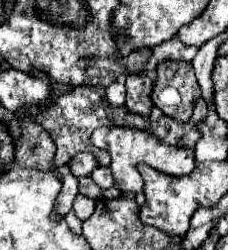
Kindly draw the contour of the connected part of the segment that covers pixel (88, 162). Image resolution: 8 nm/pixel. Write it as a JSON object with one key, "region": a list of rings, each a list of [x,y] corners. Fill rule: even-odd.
{"region":[[[84,151],[84,153],[78,153],[72,161],[70,161],[70,171],[76,175],[76,177],[82,177],[82,175],[90,175],[94,169],[98,167],[98,161],[92,153]]]}

